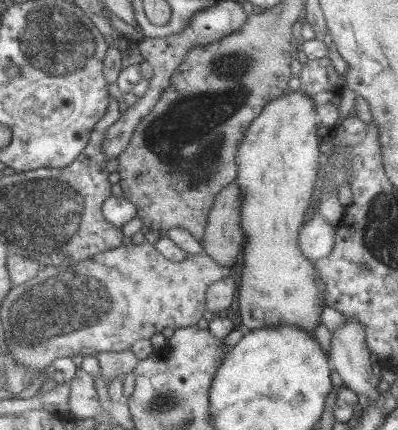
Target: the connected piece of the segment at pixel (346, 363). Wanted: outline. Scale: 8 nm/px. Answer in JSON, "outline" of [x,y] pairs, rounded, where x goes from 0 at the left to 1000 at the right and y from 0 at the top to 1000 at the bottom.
{"outline":[[[869,740],[869,749],[854,765],[839,767],[829,798],[829,821],[824,840],[834,860],[854,872],[862,898],[887,907],[894,916],[920,921],[922,930],[945,930],[952,923],[947,893],[950,881],[940,879],[930,851],[930,816],[915,795],[910,760],[892,749],[892,740]]]}

